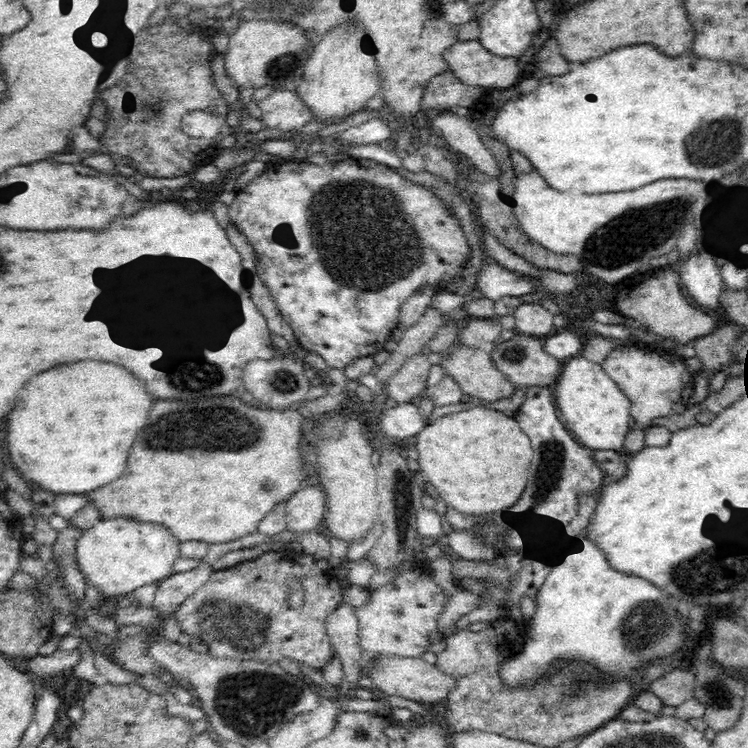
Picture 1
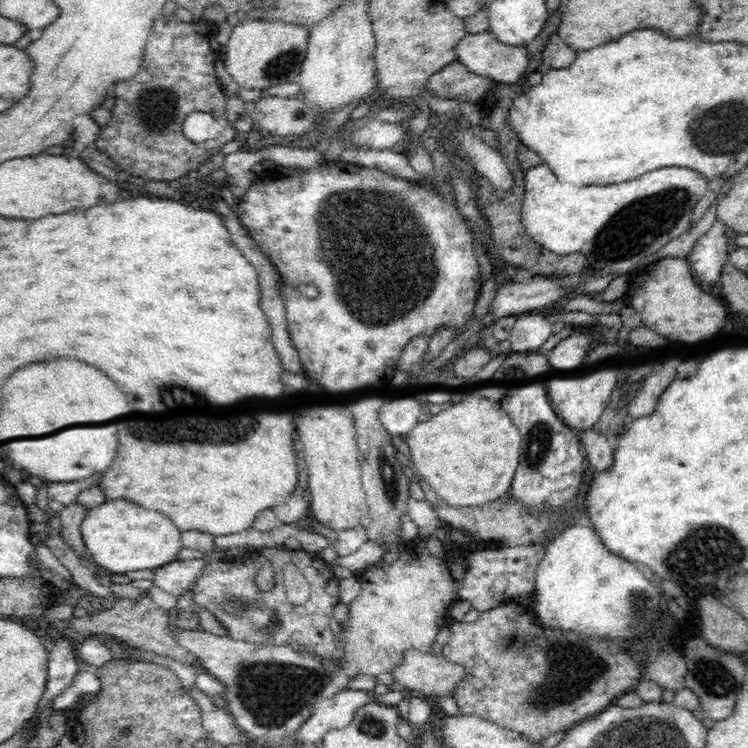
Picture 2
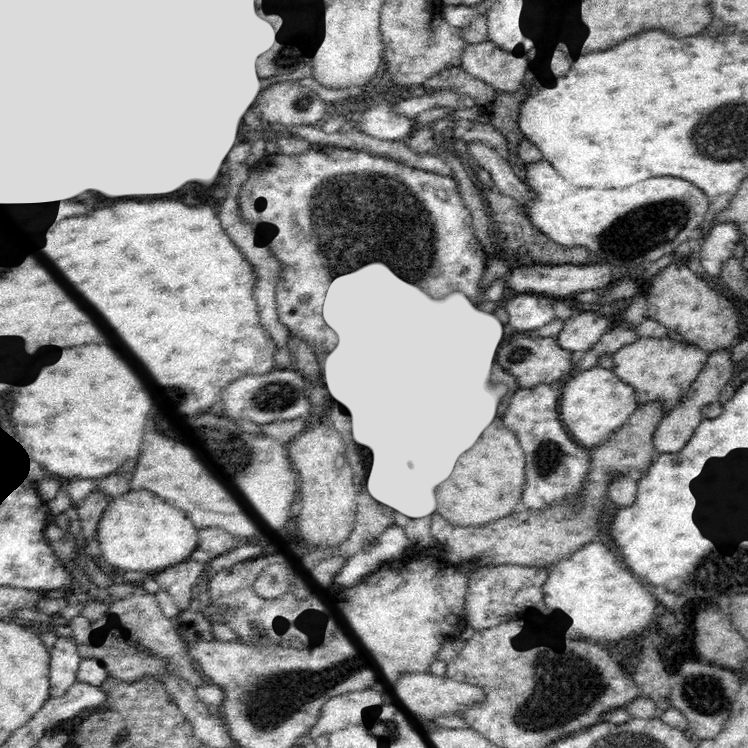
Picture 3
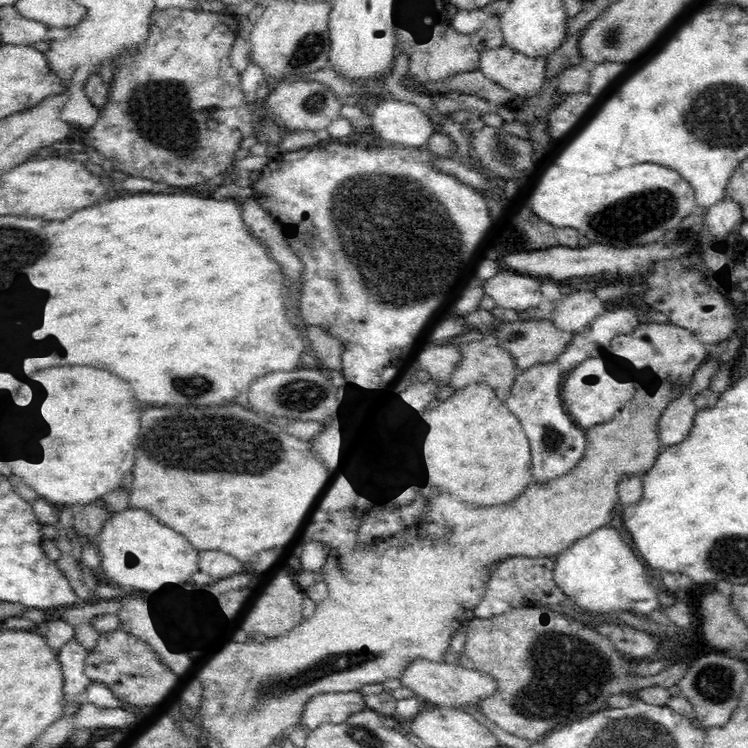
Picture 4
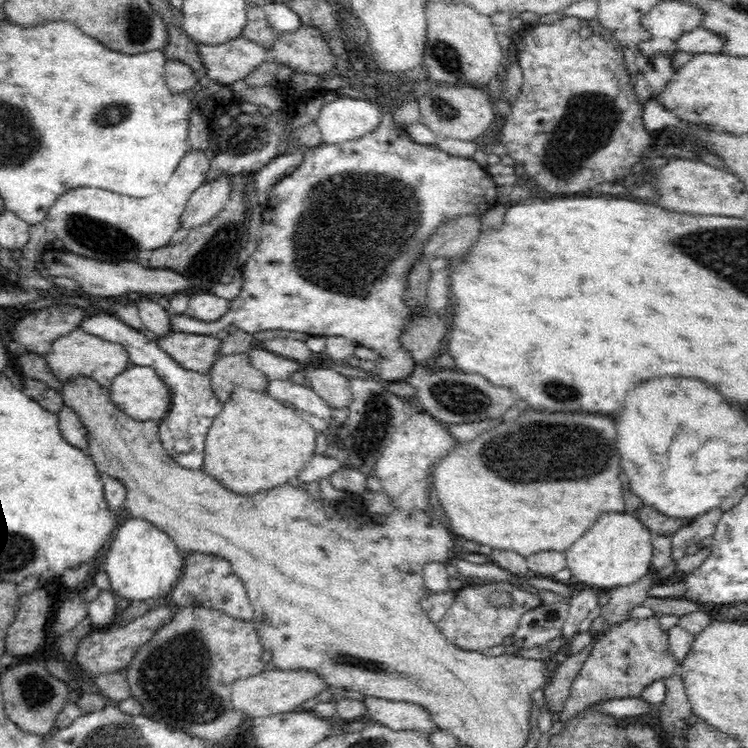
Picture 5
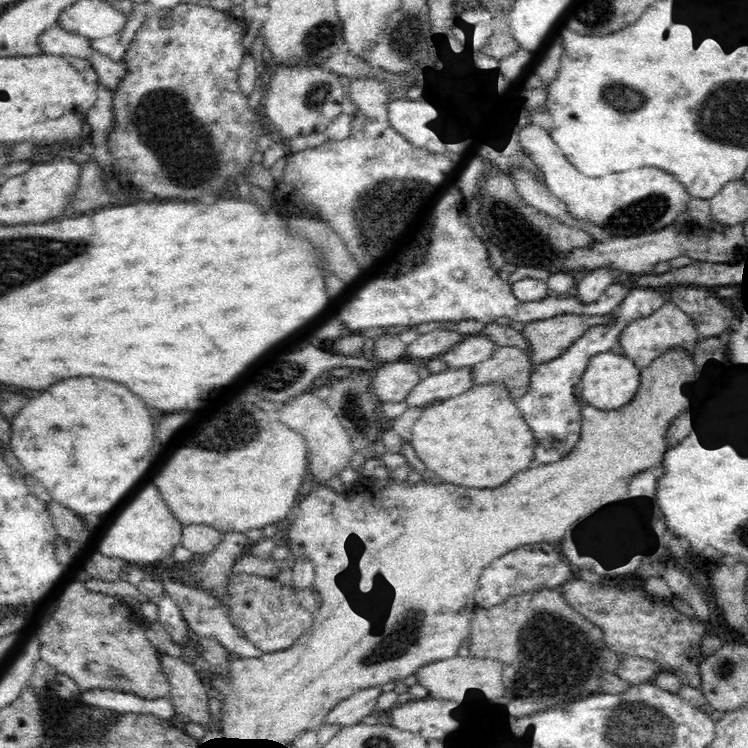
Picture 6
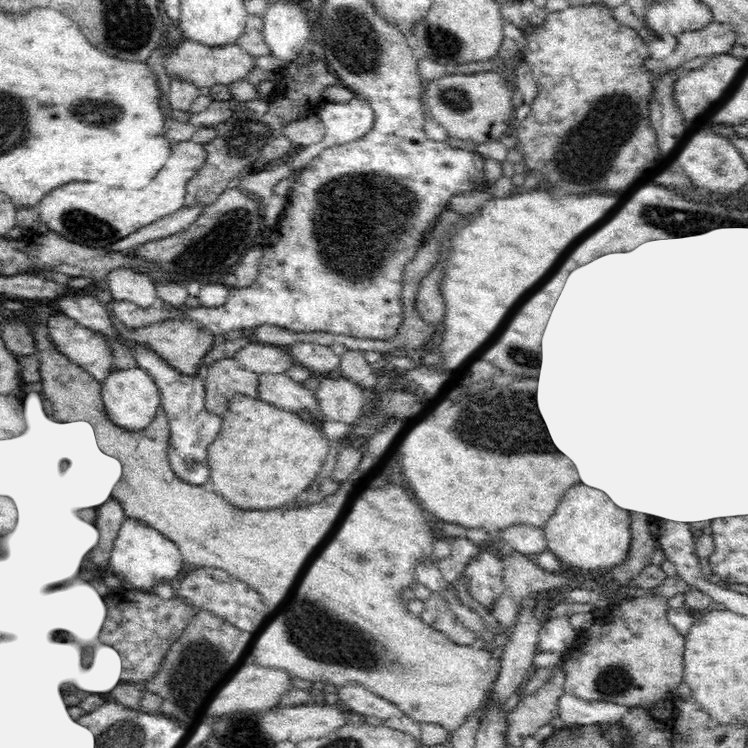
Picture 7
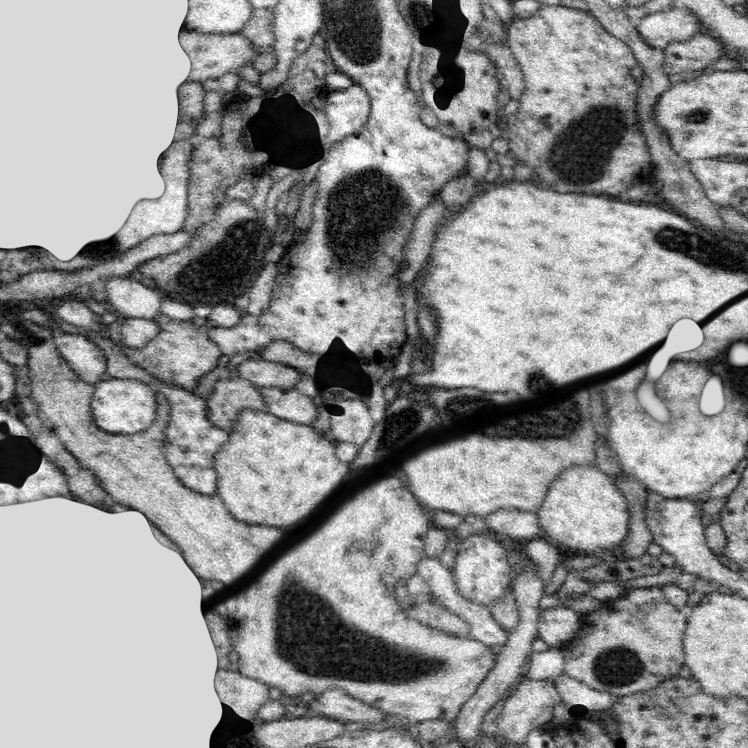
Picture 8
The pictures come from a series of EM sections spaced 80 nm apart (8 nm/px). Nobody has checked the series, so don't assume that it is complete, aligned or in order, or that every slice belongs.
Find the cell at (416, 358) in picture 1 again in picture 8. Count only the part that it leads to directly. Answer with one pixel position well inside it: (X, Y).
(349, 420)

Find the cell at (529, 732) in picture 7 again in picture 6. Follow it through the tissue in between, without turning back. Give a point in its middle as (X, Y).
(188, 694)

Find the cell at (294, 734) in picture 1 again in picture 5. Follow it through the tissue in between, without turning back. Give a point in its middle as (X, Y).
(398, 715)

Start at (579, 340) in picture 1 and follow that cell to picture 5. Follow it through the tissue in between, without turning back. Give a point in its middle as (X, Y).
(151, 314)

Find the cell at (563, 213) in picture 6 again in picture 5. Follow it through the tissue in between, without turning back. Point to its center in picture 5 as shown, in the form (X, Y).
(205, 203)

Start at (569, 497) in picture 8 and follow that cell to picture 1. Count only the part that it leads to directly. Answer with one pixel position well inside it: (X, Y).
(121, 556)

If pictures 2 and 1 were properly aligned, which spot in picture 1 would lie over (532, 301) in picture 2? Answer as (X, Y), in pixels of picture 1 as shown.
(532, 288)

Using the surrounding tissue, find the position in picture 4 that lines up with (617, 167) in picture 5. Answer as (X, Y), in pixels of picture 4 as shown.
(126, 162)

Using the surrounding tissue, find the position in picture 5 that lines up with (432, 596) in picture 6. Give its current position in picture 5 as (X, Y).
(291, 605)

